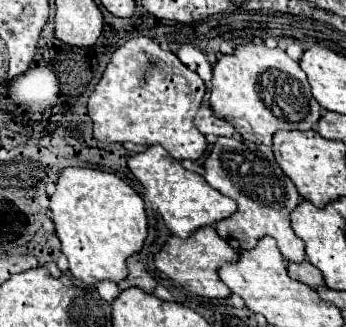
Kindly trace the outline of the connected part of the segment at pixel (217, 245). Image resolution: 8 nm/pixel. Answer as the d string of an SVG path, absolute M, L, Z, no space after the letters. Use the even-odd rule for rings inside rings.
M208 225L208 227L196 229L188 239L170 235L166 239L166 243L162 245L162 249L154 255L154 265L158 271L168 275L172 281L176 281L178 285L182 285L184 289L188 289L194 295L224 299L230 293L228 293L228 287L220 281L216 269L222 263L232 261L232 259L238 259L238 253L216 233L214 227Z

